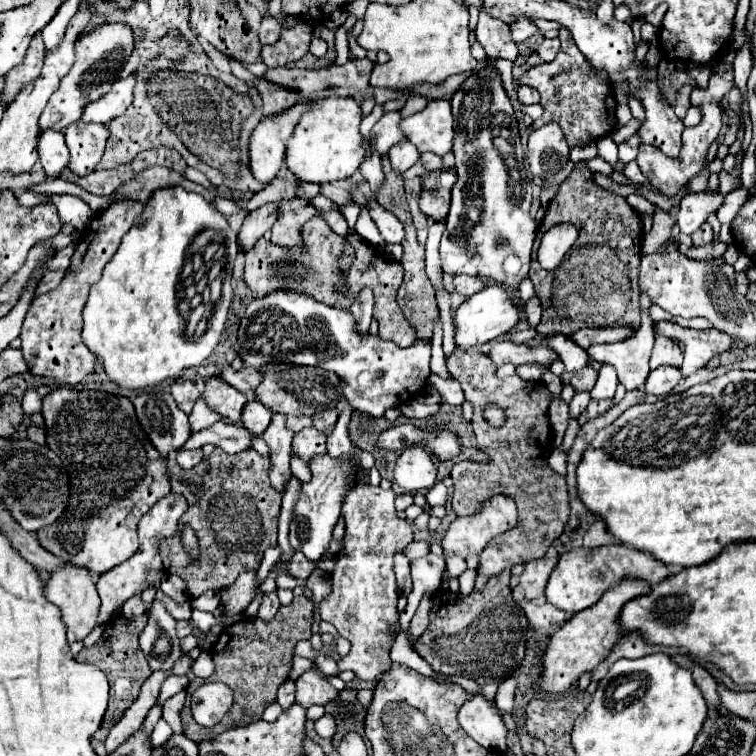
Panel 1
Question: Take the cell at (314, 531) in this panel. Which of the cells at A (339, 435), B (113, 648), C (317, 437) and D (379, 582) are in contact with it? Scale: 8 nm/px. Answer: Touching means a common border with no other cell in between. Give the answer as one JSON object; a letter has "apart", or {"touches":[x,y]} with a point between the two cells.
{"A":{"touches":[334,456]},"B":"apart","C":{"touches":[316,455]},"D":{"touches":[348,493]}}

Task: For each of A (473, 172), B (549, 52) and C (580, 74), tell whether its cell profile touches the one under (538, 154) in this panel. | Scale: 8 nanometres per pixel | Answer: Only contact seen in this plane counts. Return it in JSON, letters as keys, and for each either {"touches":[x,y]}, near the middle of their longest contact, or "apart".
{"A":{"touches":[527,163]},"B":"apart","C":{"touches":[559,126]}}

